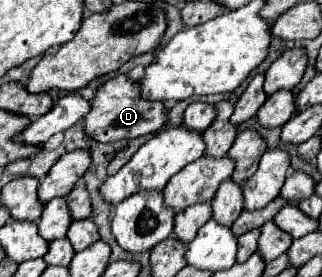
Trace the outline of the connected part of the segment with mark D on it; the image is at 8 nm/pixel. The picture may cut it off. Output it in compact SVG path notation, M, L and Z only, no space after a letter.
M117 75L97 89L91 101L91 111L85 117L85 131L97 141L121 141L141 135L151 135L169 123L169 109L161 101L149 101L141 97L139 81L131 81L127 75Z

